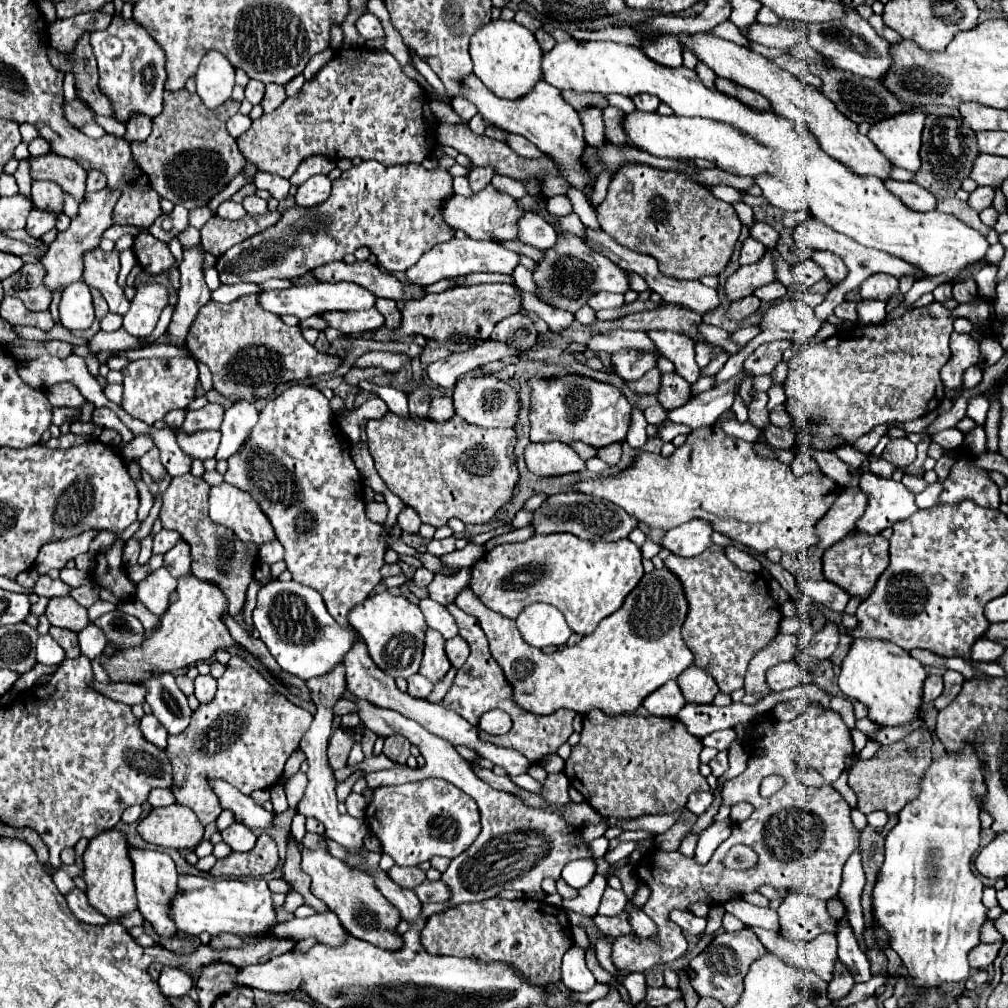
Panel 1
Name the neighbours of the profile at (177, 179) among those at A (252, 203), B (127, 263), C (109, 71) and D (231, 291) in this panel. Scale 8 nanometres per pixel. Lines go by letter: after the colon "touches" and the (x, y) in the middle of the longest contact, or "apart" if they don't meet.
A: apart
B: apart
C: touches (161, 106)
D: apart

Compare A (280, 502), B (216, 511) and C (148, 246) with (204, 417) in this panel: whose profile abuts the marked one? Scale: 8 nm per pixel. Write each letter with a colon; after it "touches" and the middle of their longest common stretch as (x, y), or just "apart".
A: apart
B: apart
C: apart

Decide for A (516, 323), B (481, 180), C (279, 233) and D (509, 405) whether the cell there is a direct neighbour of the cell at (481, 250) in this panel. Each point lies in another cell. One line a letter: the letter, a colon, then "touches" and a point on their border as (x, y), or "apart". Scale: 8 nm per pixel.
A: apart
B: apart
C: touches (428, 251)
D: apart

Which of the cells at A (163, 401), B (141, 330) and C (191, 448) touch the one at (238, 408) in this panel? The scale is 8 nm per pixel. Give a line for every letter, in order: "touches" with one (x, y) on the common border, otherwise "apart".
A: apart
B: apart
C: touches (219, 443)

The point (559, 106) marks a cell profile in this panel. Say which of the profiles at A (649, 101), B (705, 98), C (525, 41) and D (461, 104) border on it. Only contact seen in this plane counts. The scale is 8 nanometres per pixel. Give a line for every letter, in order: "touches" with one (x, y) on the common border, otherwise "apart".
A: apart
B: touches (552, 85)
C: touches (499, 96)
D: touches (471, 102)

